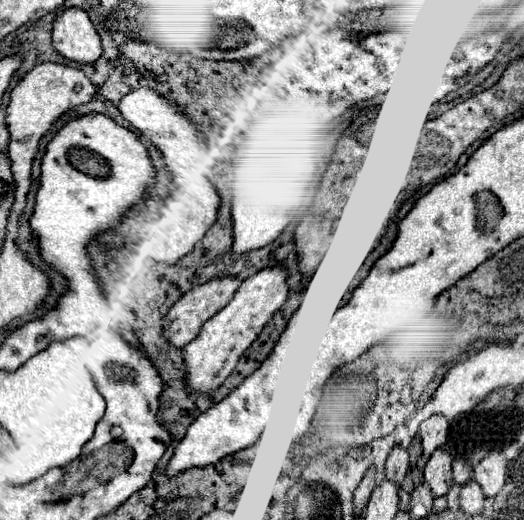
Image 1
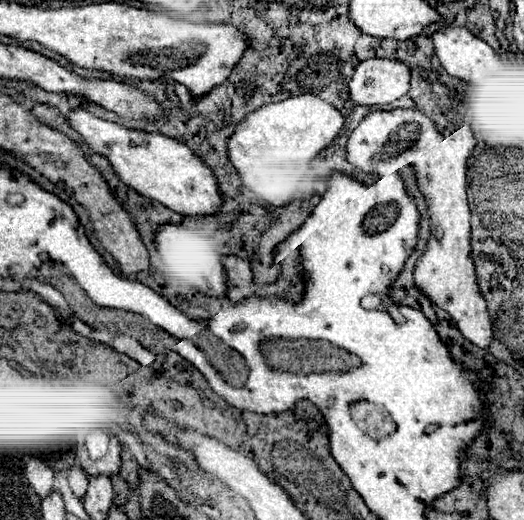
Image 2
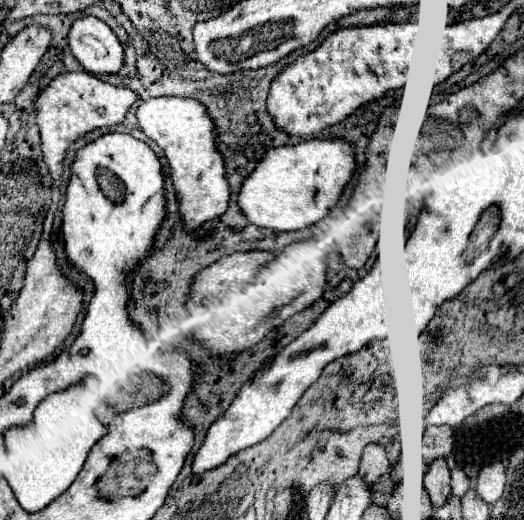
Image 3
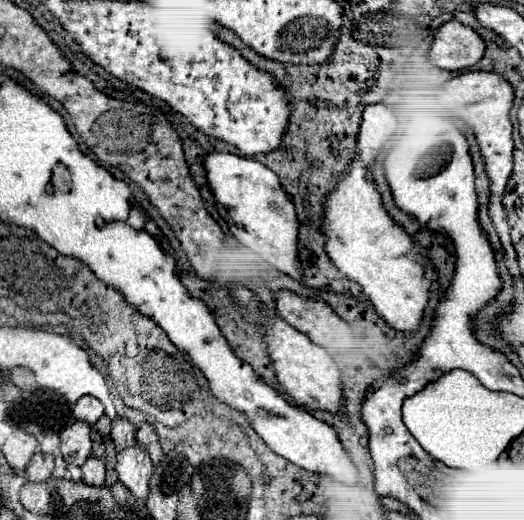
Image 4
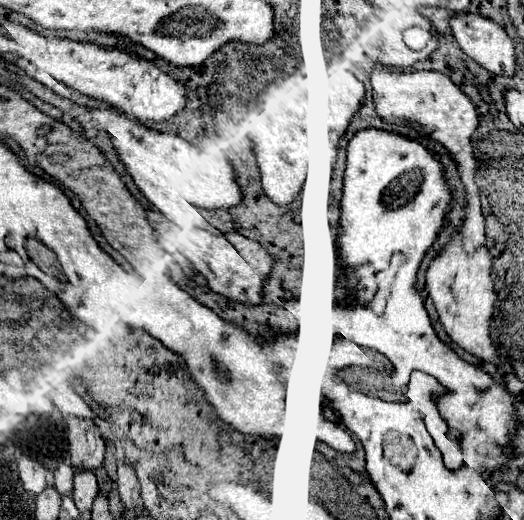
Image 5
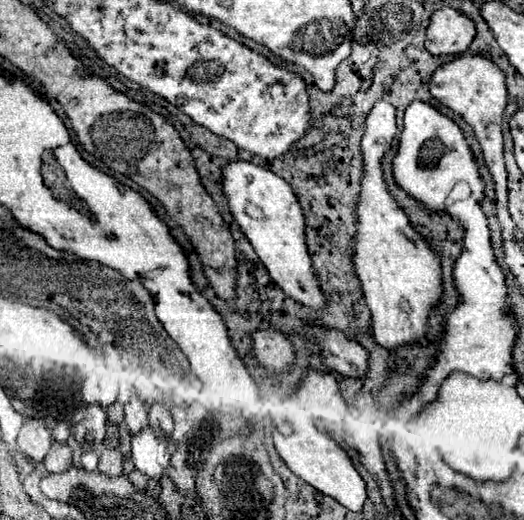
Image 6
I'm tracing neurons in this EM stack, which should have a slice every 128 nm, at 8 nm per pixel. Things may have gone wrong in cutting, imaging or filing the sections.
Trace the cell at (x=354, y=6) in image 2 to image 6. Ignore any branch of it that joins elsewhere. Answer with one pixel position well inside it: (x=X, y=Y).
(x=516, y=36)

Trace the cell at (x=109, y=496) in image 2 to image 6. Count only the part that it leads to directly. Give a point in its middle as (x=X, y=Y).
(x=88, y=424)

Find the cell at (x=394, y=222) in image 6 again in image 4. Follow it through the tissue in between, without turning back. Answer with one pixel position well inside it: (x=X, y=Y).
(x=372, y=250)

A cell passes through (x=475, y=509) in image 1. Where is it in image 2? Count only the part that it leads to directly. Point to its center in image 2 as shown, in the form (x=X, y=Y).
(x=53, y=507)

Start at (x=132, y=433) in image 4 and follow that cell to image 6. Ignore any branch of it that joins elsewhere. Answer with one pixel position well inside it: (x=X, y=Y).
(x=136, y=412)

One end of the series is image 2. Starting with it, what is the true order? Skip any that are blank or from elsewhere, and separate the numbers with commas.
2, 5, 3, 1, 4, 6

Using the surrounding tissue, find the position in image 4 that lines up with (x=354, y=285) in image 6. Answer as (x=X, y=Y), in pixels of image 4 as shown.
(x=363, y=289)

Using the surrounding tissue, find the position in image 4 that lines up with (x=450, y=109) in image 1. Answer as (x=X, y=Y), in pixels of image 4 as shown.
(x=90, y=92)

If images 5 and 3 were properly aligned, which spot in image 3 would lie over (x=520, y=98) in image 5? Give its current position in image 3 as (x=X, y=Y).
(x=2, y=103)

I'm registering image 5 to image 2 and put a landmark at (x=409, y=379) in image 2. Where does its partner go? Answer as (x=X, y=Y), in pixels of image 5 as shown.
(x=404, y=377)

